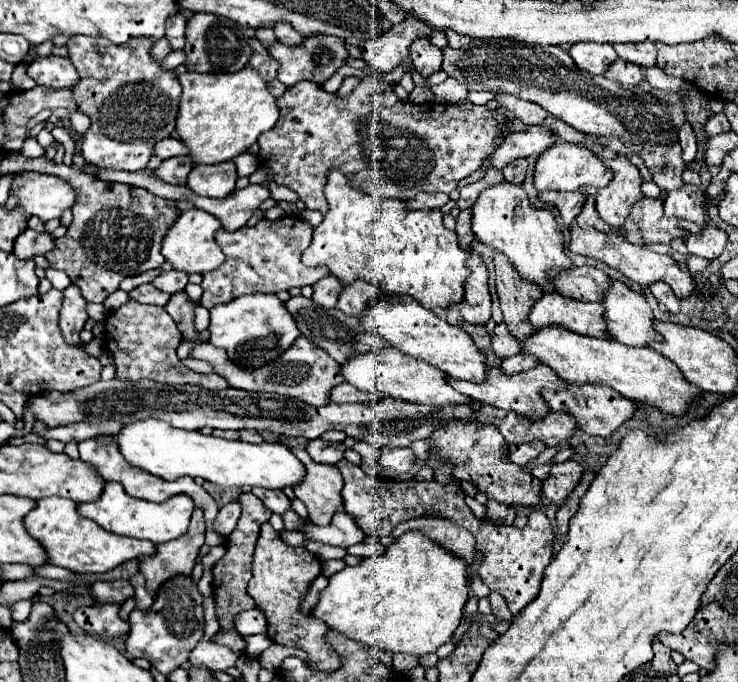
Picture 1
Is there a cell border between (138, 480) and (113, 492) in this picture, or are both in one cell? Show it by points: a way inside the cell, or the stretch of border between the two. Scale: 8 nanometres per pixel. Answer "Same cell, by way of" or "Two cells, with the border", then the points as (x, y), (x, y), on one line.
Two cells, with the border (106, 481), (119, 482), (124, 487), (128, 496), (150, 502), (162, 503), (172, 496), (187, 494), (192, 497), (195, 507)

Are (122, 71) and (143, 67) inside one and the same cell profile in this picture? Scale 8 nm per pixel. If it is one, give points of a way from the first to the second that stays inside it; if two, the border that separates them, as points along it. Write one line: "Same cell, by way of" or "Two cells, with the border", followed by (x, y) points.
Same cell, by way of (131, 65)

